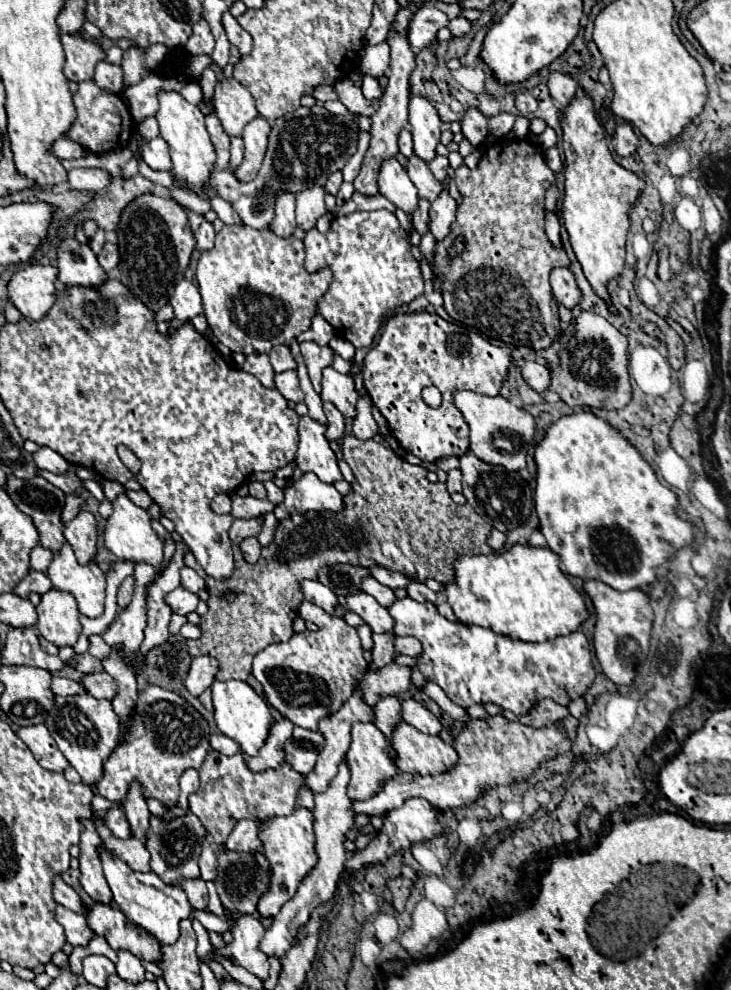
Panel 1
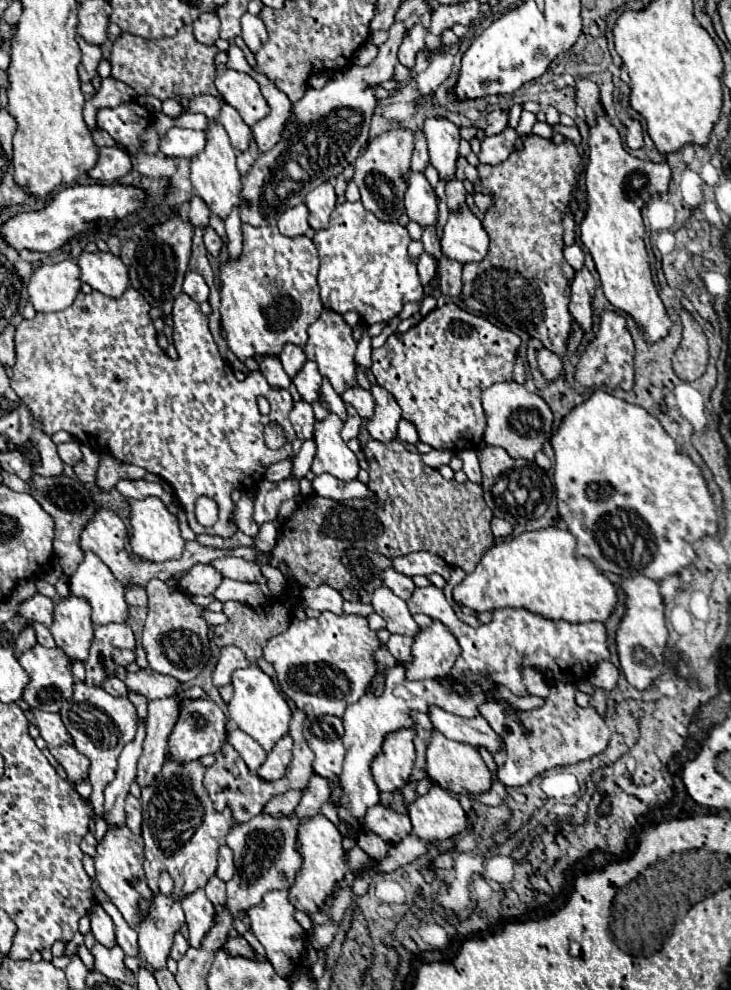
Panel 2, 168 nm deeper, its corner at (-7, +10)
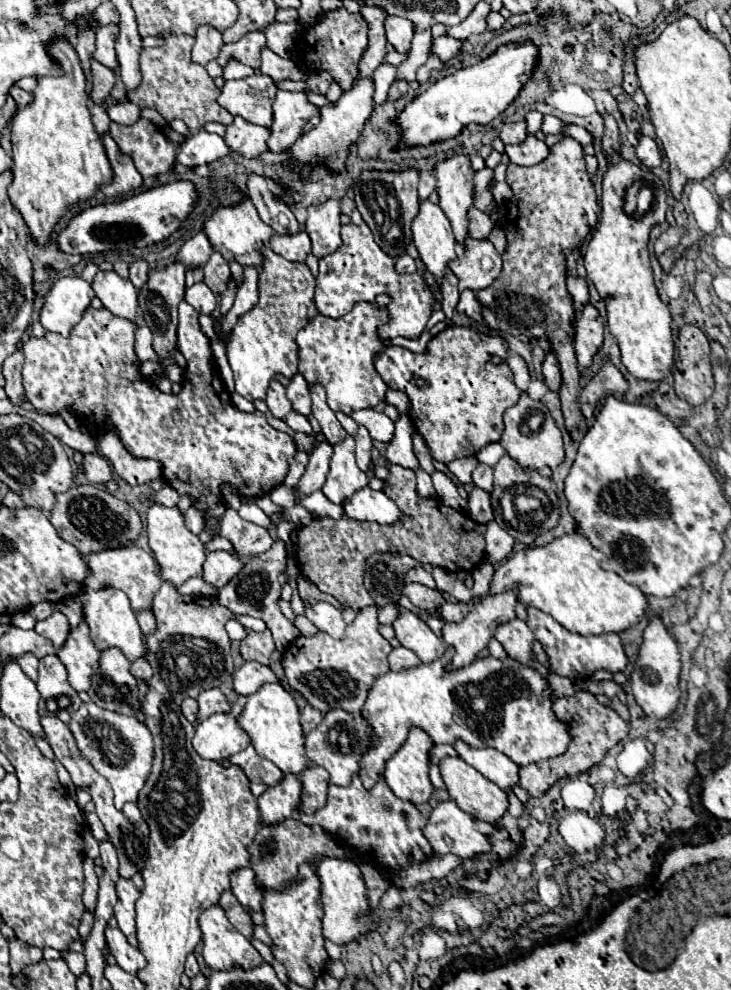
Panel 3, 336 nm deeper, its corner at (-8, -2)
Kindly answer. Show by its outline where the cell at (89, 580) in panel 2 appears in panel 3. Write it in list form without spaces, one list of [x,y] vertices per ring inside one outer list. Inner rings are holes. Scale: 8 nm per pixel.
[[[82,587],[78,593],[78,599],[82,601],[84,619],[90,625],[90,637],[100,651],[106,647],[120,647],[122,653],[128,657],[128,661],[134,661],[134,659],[144,655],[142,631],[138,627],[138,621],[134,617],[134,611],[130,607],[128,597],[120,589],[114,589],[114,587],[102,587],[102,589]]]

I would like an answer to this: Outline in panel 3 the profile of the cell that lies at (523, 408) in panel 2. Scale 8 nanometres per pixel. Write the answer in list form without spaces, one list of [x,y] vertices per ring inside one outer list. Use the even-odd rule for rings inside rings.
[[[522,393],[520,401],[504,413],[504,435],[500,437],[500,445],[524,469],[534,469],[534,471],[538,471],[542,467],[556,469],[564,461],[562,435],[552,419],[548,407],[540,401],[530,399],[526,393]]]

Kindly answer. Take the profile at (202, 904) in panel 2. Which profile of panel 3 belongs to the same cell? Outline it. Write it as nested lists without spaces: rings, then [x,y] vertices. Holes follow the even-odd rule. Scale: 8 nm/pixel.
[[[212,905],[200,915],[202,957],[212,971],[228,971],[228,967],[260,967],[264,959],[226,919],[220,905]]]

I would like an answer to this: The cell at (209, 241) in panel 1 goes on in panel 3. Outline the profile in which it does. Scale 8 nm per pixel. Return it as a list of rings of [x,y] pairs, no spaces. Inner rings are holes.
[[[214,251],[208,259],[208,263],[204,265],[204,283],[212,291],[222,293],[228,287],[228,281],[230,281],[230,267],[228,267],[226,259],[218,251]]]

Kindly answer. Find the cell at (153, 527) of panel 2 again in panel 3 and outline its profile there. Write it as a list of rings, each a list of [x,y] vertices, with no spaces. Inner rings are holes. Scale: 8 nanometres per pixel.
[[[152,505],[146,515],[146,535],[148,535],[148,545],[158,563],[160,577],[164,581],[180,585],[190,577],[202,575],[202,563],[206,559],[204,543],[184,527],[184,517],[178,507]]]

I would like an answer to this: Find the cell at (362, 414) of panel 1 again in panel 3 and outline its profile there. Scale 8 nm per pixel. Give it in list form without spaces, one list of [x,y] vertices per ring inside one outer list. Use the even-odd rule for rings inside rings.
[[[400,413],[400,417],[394,421],[394,439],[392,443],[386,445],[386,459],[390,463],[410,467],[410,469],[418,467],[418,459],[414,457],[414,451],[412,451],[412,433],[414,433],[414,427],[410,417]]]

